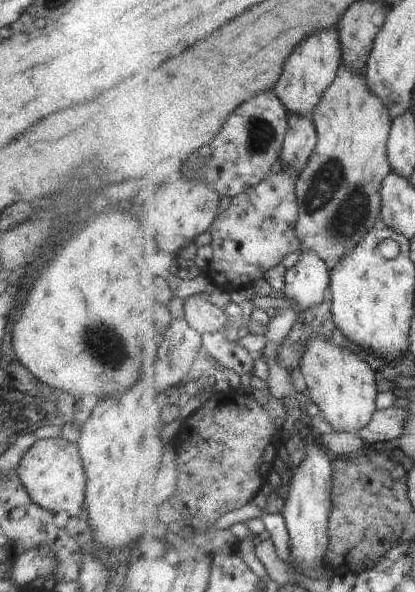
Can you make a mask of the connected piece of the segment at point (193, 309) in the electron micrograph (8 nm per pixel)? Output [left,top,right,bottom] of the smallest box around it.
[178,293,228,335]

